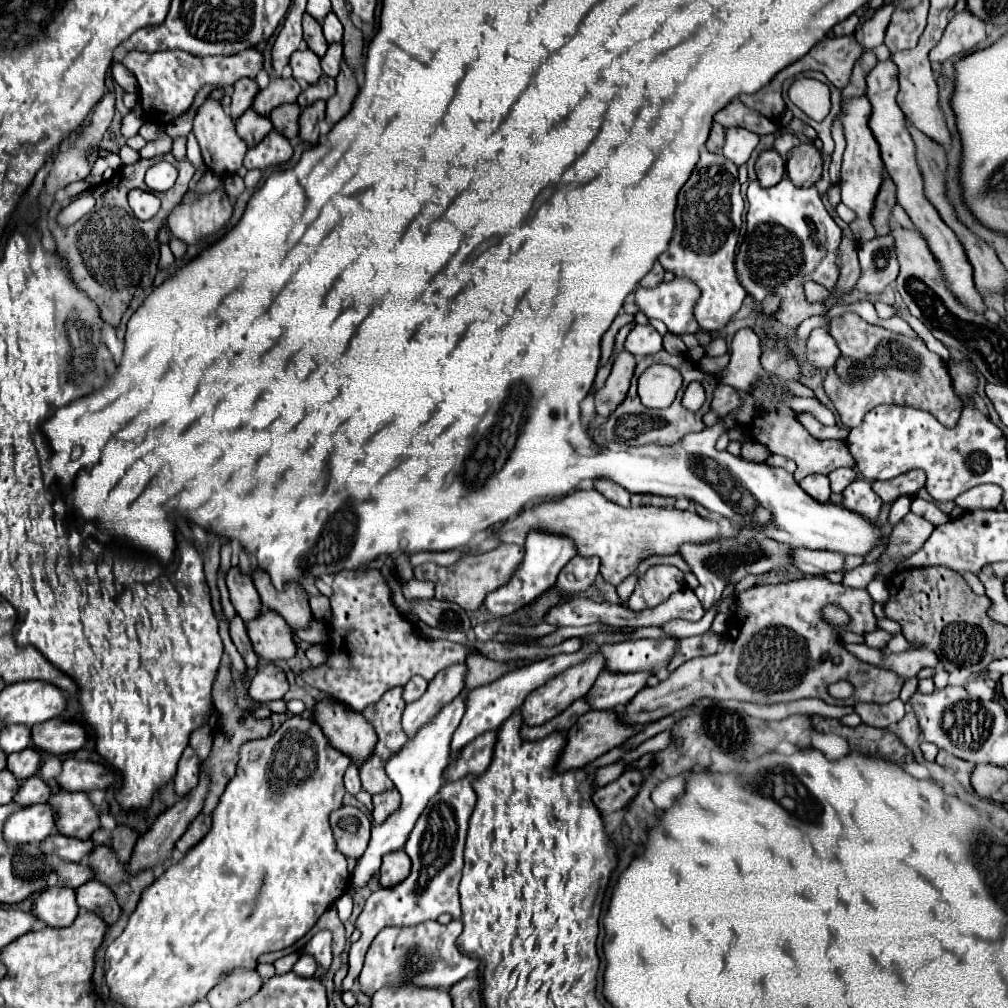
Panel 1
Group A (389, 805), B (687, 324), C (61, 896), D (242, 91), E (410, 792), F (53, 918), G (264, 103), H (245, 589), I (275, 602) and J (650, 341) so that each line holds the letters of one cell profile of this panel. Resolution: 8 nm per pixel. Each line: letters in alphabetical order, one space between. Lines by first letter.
A
B
C F
D
E
G
H
I
J

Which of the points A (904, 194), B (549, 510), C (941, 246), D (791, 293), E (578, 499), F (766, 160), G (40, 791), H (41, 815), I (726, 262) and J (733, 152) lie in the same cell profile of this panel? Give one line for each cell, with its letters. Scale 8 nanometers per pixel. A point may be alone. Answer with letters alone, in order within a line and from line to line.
A C
B E
D
F
G
H
I
J

